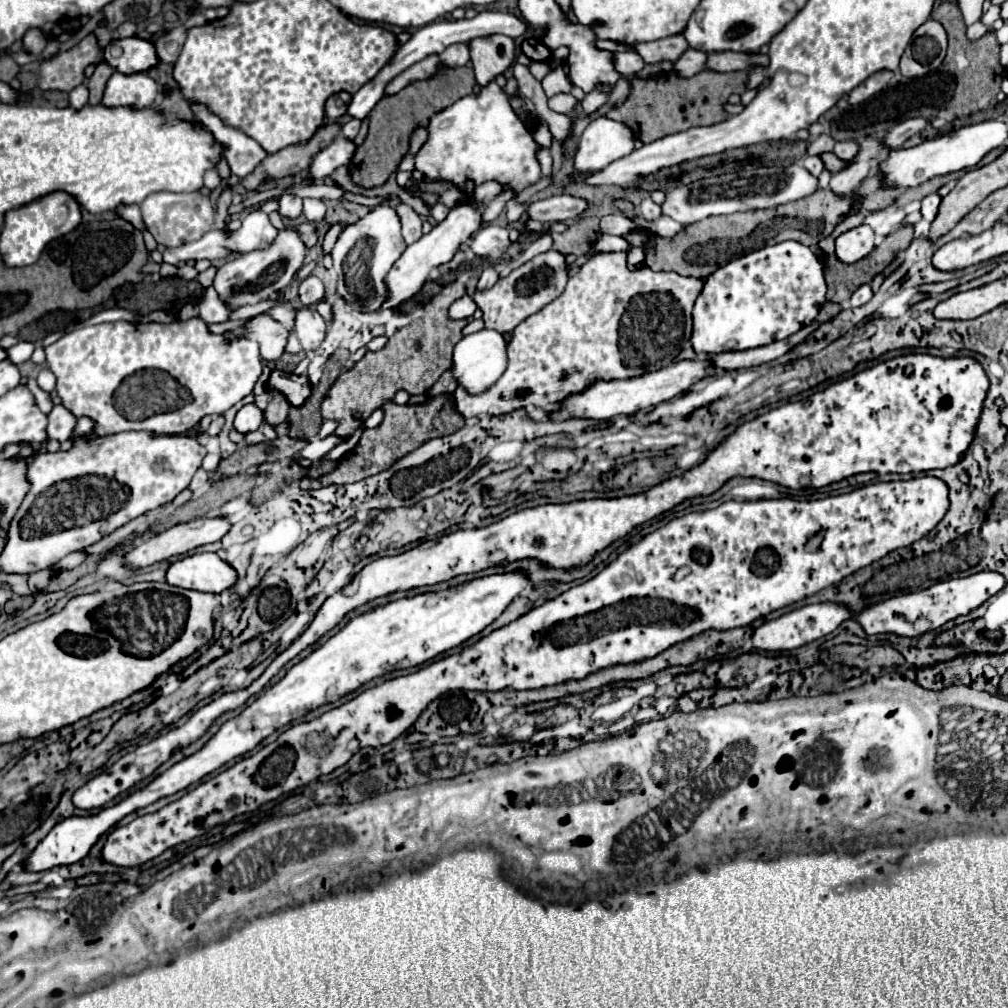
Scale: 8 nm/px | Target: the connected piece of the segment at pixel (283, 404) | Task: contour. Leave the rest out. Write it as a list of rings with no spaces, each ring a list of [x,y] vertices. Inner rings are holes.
[[[277,392],[276,396],[271,399],[266,409],[264,410],[265,421],[275,427],[288,418],[290,403],[286,397]]]

